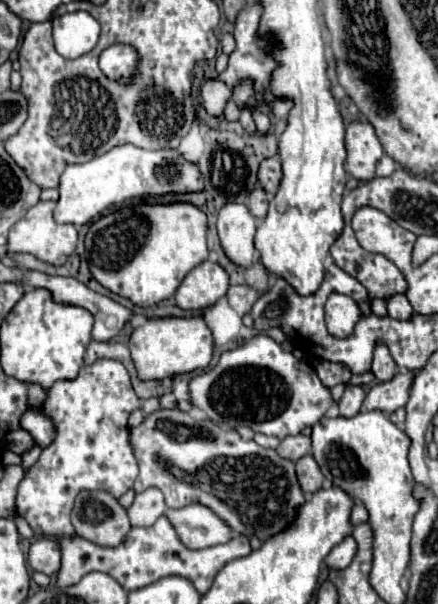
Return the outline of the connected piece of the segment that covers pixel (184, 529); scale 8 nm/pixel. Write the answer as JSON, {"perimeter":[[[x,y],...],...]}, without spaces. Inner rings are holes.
{"perimeter":[[[202,504],[168,510],[166,516],[174,524],[180,540],[192,550],[224,544],[232,538],[232,530],[210,508]]]}

